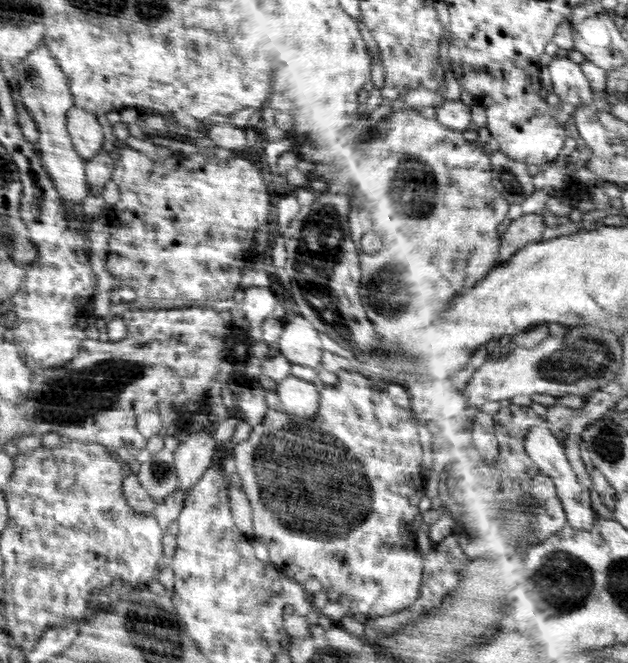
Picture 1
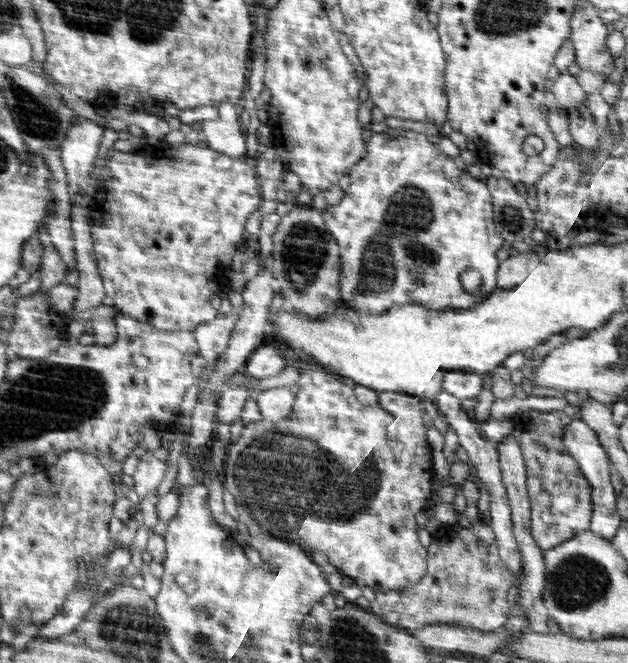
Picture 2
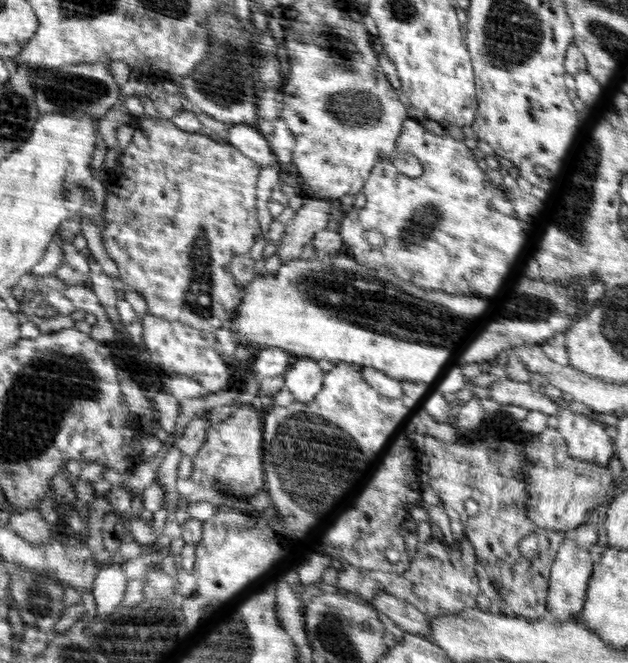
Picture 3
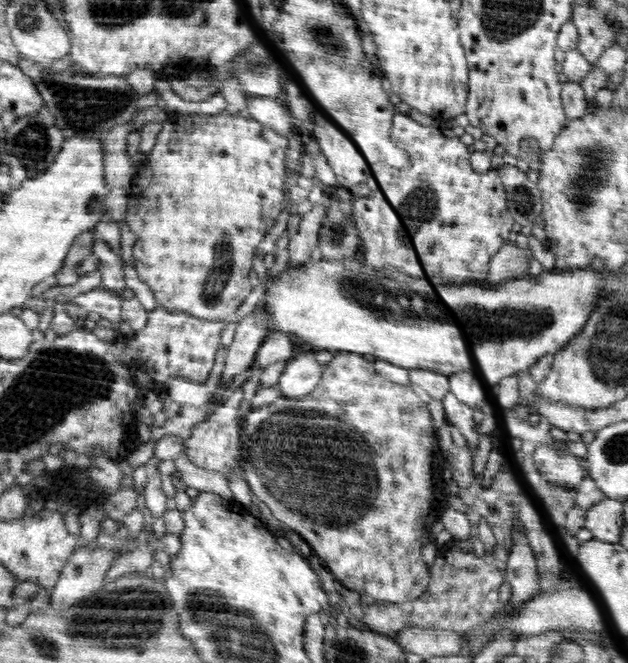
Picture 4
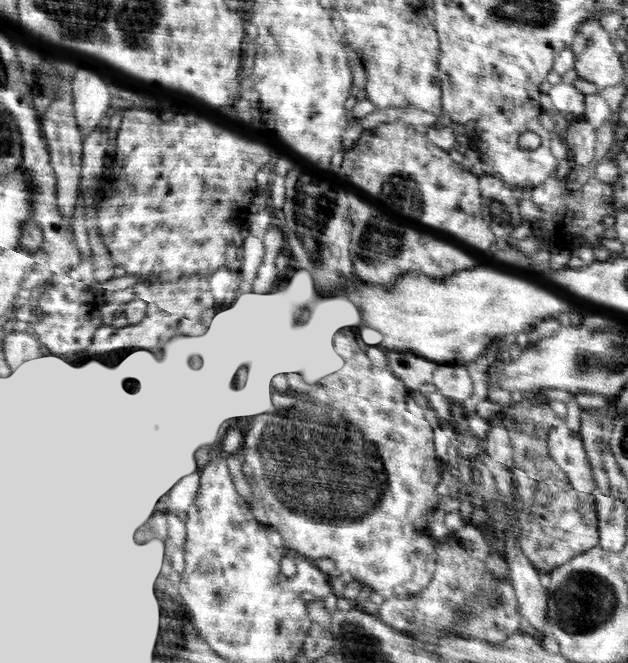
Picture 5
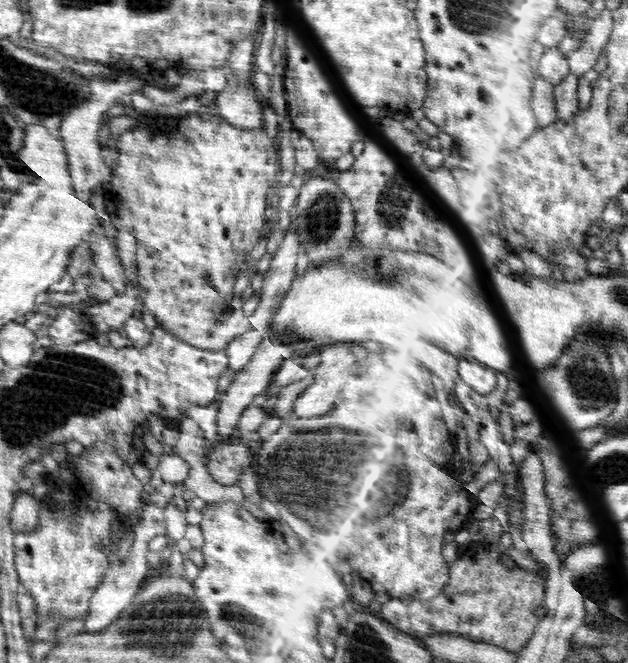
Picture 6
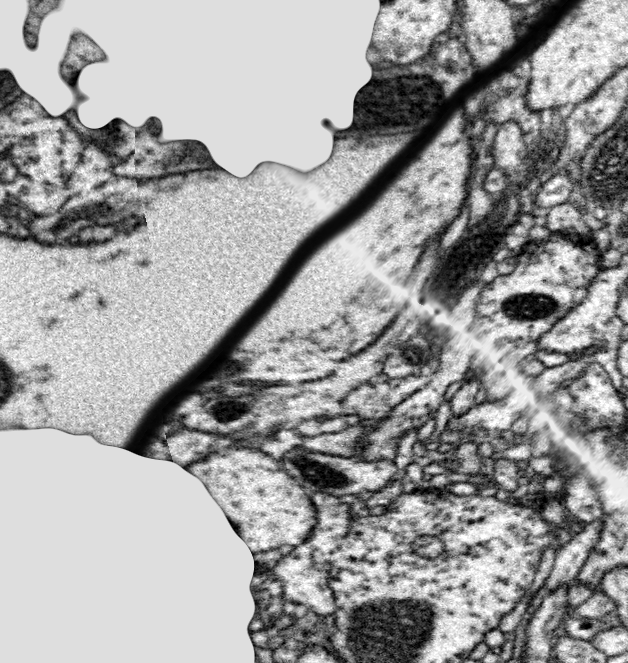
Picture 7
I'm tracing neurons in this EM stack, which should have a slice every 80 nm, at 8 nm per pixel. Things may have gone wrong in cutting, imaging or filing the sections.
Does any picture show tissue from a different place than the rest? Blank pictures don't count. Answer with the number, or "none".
7

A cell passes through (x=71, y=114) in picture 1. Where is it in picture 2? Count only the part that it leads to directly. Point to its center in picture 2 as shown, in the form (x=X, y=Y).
(x=79, y=150)

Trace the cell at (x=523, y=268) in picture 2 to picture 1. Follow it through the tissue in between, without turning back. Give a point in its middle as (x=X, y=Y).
(x=525, y=231)

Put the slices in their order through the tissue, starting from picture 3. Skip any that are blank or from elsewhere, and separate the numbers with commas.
3, 4, 6, 2, 5, 1

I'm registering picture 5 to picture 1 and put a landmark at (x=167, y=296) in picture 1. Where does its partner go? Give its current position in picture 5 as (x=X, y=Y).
(x=163, y=264)

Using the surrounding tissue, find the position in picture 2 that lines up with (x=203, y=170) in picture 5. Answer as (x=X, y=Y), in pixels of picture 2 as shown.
(x=189, y=220)

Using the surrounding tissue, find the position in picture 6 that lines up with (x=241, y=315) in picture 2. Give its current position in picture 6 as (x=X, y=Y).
(x=257, y=309)

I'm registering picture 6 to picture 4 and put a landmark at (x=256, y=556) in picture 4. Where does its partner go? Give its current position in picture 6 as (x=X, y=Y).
(x=277, y=568)

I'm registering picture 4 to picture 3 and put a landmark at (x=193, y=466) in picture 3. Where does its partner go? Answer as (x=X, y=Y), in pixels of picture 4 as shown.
(x=176, y=461)

